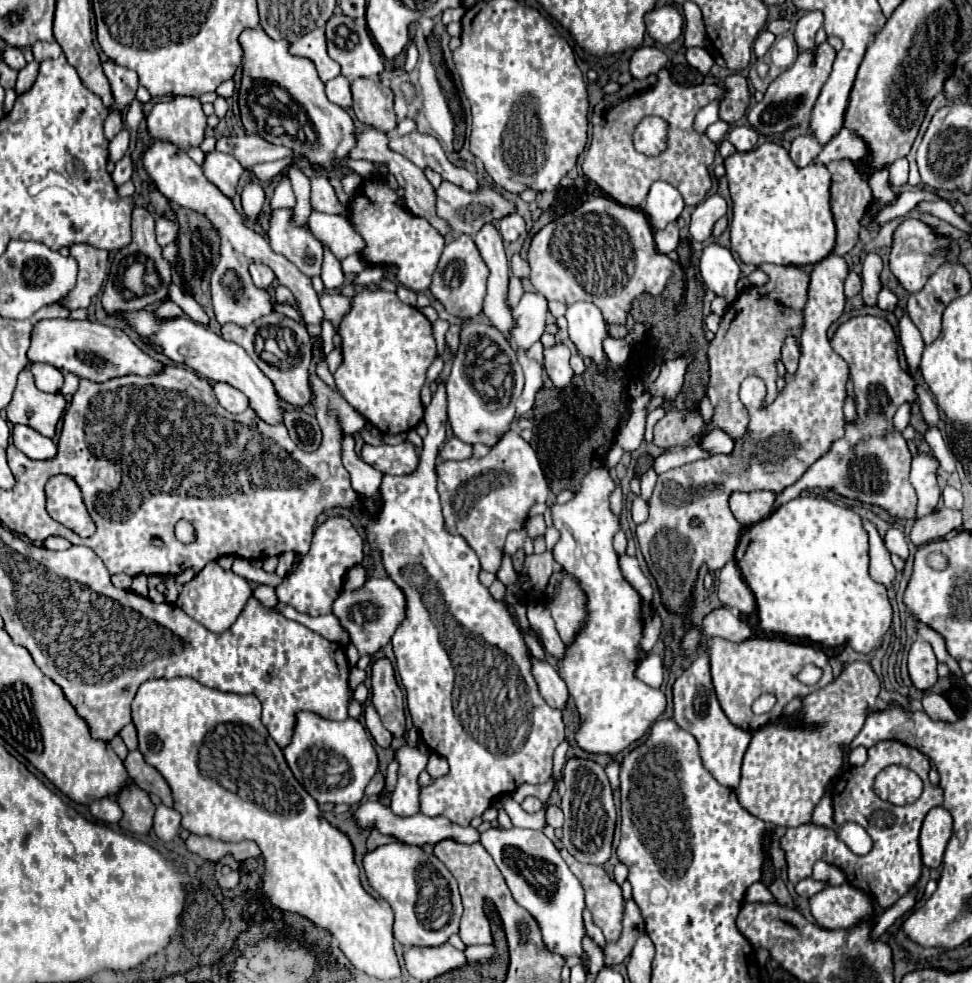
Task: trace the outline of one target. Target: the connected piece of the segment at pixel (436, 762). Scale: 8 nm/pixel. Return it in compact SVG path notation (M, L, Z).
M431 754L429 758L429 764L427 764L427 772L431 778L439 778L439 776L445 776L447 774L447 760L439 754Z

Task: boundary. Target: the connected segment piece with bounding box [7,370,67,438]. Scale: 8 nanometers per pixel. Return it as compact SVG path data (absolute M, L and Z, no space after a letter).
M23 370L17 380L7 420L11 424L31 426L41 436L53 438L57 422L65 412L65 406L67 402L61 394L41 392L35 386L33 374L29 370Z

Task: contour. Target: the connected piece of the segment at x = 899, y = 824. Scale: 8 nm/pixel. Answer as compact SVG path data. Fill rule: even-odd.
M887 740L887 742L877 742L875 746L871 746L867 762L863 766L849 767L844 770L839 775L837 785L831 796L833 820L837 824L843 824L843 822L861 824L869 832L869 836L873 838L871 852L865 854L865 856L853 854L837 838L837 834L831 828L821 826L821 828L811 828L811 830L789 830L789 840L791 840L791 848L793 848L793 854L795 854L795 856L785 858L789 880L793 884L797 884L799 880L811 876L811 868L817 860L827 860L827 862L839 866L845 872L847 882L851 886L863 890L867 896L877 900L881 910L887 910L889 906L893 906L901 896L905 896L911 888L915 888L915 884L921 876L921 868L923 868L921 850L919 850L921 822L931 808L943 804L943 790L931 786L929 770L931 770L929 758L925 754L921 754L919 750L909 748L901 742ZM891 764L911 768L923 780L923 784L925 784L923 794L913 804L893 806L893 804L883 802L875 796L873 780L883 768L887 768Z

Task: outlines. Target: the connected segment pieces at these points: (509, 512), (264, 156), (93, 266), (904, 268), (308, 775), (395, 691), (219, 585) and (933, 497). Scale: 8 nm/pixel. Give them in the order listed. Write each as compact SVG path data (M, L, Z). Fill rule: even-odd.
M509 430L487 456L439 462L437 474L437 490L447 530L465 536L469 546L477 552L481 568L497 572L501 568L507 534L523 528L531 506L541 500L545 502L549 496L547 478L539 466L535 450L519 436L519 432Z
M249 134L221 138L217 140L217 150L235 156L243 166L255 166L261 162L275 162L281 158L297 156L293 150L287 150L285 146L275 146L259 136L249 136Z
M75 244L71 246L71 256L79 264L77 284L75 290L71 290L71 294L67 294L67 298L61 298L57 304L65 306L67 310L87 308L107 278L109 252L93 248L89 244Z
M905 220L895 232L893 250L889 258L893 276L909 294L919 292L929 280L929 276L947 260L947 246L949 246L949 240L935 236L921 220Z
M299 712L293 742L283 750L289 768L305 790L319 802L333 804L359 804L365 796L369 780L379 768L379 756L375 744L369 740L361 722L347 718L343 722L325 720L313 712Z
M387 658L375 660L371 666L373 680L373 706L383 722L383 726L395 736L403 738L405 728L405 700L403 692L397 686L393 666Z
M209 562L199 574L197 578L193 578L191 582L187 582L179 594L179 600L175 602L185 614L189 614L193 620L197 620L199 624L203 624L207 630L211 632L223 632L227 630L235 618L239 616L239 612L243 610L243 606L247 604L247 600L251 598L251 586L247 584L245 578L223 570L217 562Z
M915 452L911 462L909 482L919 496L919 504L917 504L919 518L931 514L933 508L937 506L937 500L941 494L941 488L937 484L937 468L939 468L939 462L933 454Z

